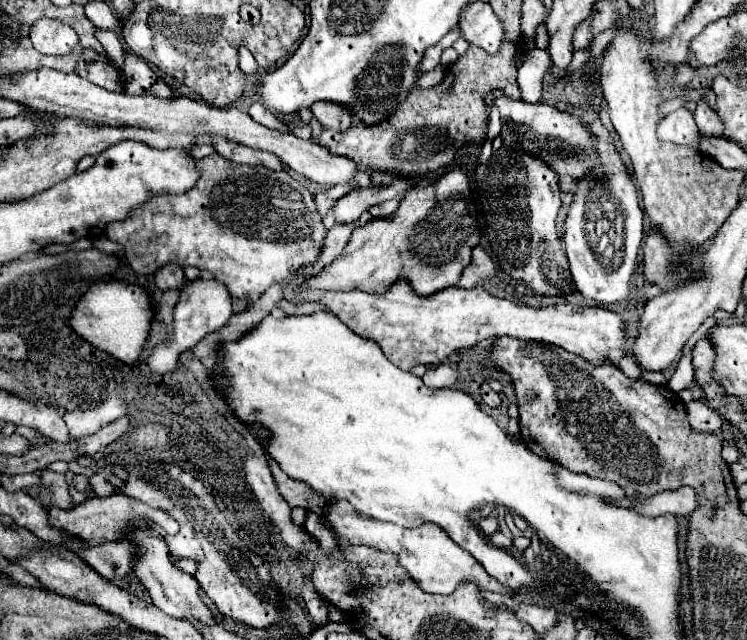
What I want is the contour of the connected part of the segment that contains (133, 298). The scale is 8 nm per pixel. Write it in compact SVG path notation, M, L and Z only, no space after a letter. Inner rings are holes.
M109 281L109 283L95 283L89 291L79 299L69 323L77 335L89 341L93 347L111 353L113 357L121 359L123 363L135 363L143 343L149 335L151 323L151 307L147 293L131 283L123 281Z

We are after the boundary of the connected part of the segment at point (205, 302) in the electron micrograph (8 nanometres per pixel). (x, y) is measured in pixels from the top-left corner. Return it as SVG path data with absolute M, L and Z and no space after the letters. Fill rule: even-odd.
M191 281L189 287L185 287L185 291L181 291L179 303L175 305L173 311L173 335L167 343L159 343L157 347L153 347L151 355L147 357L147 367L151 369L151 373L157 375L167 375L171 371L175 371L179 355L187 349L191 349L201 337L205 337L207 333L213 333L217 329L221 329L231 315L231 295L227 293L225 285L217 283L217 281Z

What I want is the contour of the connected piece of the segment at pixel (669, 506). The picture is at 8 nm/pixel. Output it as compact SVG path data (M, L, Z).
M681 487L677 491L661 491L653 497L641 499L637 503L637 511L649 517L659 517L665 513L689 517L697 509L697 505L697 491L693 491L693 487Z

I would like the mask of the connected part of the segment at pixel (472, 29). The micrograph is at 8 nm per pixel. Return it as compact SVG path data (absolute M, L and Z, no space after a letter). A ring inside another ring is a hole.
M475 1L475 3L467 5L461 11L459 27L463 31L463 37L469 43L473 43L477 47L485 47L485 51L491 55L495 55L499 51L501 39L503 39L503 29L501 29L501 21L497 19L497 15L489 3Z

